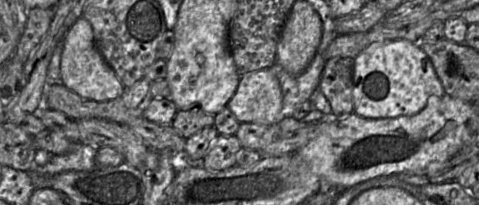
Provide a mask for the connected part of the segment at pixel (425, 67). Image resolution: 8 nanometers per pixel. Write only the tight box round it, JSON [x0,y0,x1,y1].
[353,40,445,119]

